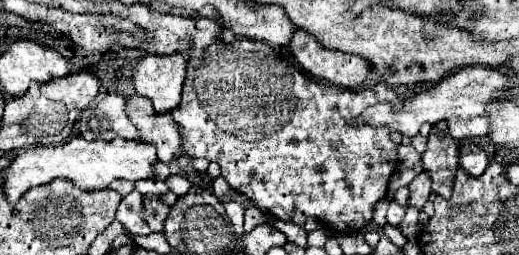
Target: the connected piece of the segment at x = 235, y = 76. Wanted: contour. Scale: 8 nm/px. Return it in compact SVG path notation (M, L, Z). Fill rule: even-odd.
M236 38L228 44L218 40L206 48L202 58L188 60L182 102L172 110L172 118L180 126L182 148L192 158L202 156L218 162L220 176L262 212L298 226L304 226L304 218L314 216L336 234L358 234L370 224L374 204L386 196L390 176L398 166L398 144L390 140L386 128L354 124L368 106L378 102L402 108L402 96L382 82L360 92L320 84L284 56L280 48Z

